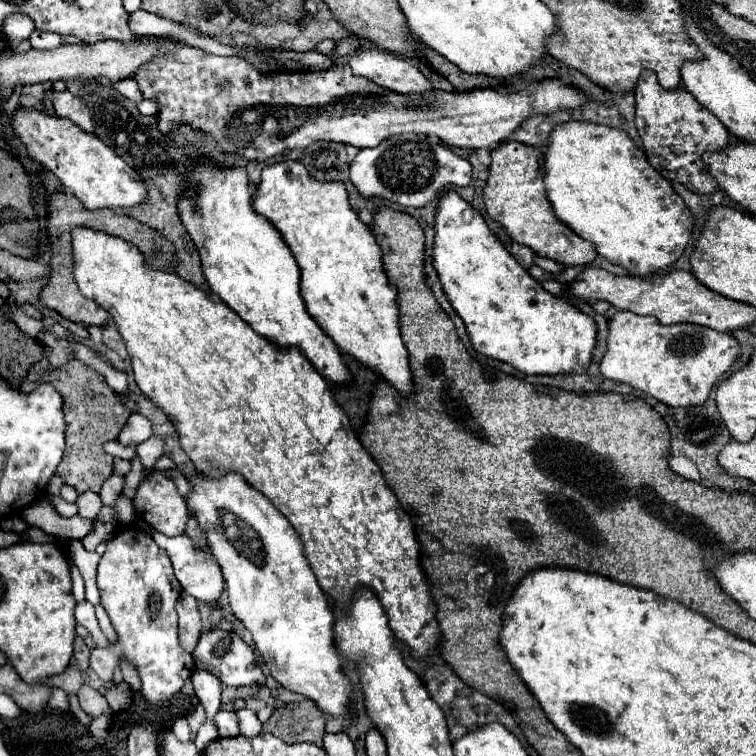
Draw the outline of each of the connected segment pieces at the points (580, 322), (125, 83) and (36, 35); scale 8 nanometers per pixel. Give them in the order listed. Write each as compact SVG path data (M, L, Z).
M457 192L441 196L433 264L477 352L507 362L523 374L571 374L583 372L591 364L597 346L595 320L565 298L545 292L505 250L481 214Z
M133 77L124 79L117 83L113 83L111 80L99 80L99 84L115 88L123 96L130 99L136 105L144 100L142 99L142 94L139 90L138 84Z
M35 30L31 34L31 46L35 50L53 50L53 48L59 48L63 42L61 42L61 36L57 34L49 34L49 32L39 32Z

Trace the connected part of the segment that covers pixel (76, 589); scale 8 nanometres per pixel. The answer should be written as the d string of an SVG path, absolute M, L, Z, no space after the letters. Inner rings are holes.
M71 564L71 578L73 578L73 594L77 598L77 602L81 602L85 596L83 596L83 576L81 572Z

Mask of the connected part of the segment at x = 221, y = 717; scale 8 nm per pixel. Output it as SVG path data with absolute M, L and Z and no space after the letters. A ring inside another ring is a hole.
M219 710L215 714L215 724L217 724L217 732L219 732L221 738L237 736L239 734L239 722L237 722L237 714L235 712Z

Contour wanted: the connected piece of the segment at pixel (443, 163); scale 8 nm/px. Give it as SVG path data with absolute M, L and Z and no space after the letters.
M399 134L389 136L375 148L359 150L351 162L351 182L365 198L385 198L405 208L421 208L449 186L469 186L471 164L441 144L437 136Z

